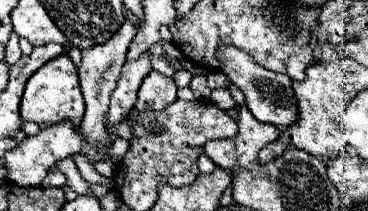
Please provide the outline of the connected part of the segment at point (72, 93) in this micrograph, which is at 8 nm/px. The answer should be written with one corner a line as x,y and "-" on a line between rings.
60,54
54,58
54,62
48,62
42,66
38,72
30,76
30,82
26,84
22,104
20,104
22,120
32,120
40,124
42,128
62,122
62,120
72,120
78,124
84,114
84,98
80,92
80,82
78,82
78,68
70,60
68,54

